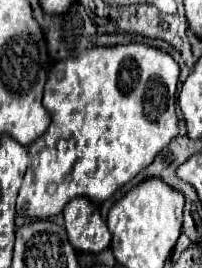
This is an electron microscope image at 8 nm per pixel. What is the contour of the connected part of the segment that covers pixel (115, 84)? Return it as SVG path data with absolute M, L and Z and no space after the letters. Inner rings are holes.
M125 44L111 48L91 48L81 56L57 62L45 86L43 106L51 112L51 126L29 146L31 172L25 174L17 196L17 214L25 218L51 218L75 198L85 196L99 204L115 194L115 190L147 168L155 156L177 136L175 90L179 82L177 62L147 44Z

